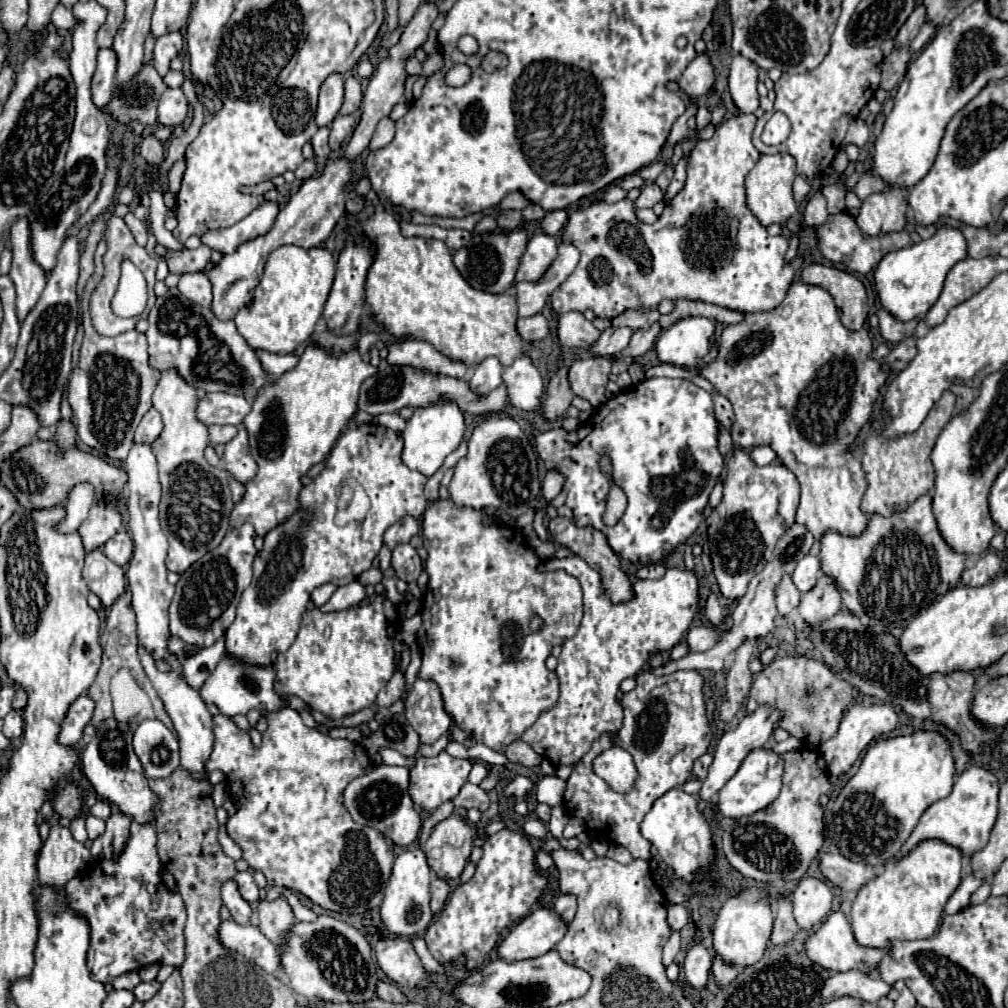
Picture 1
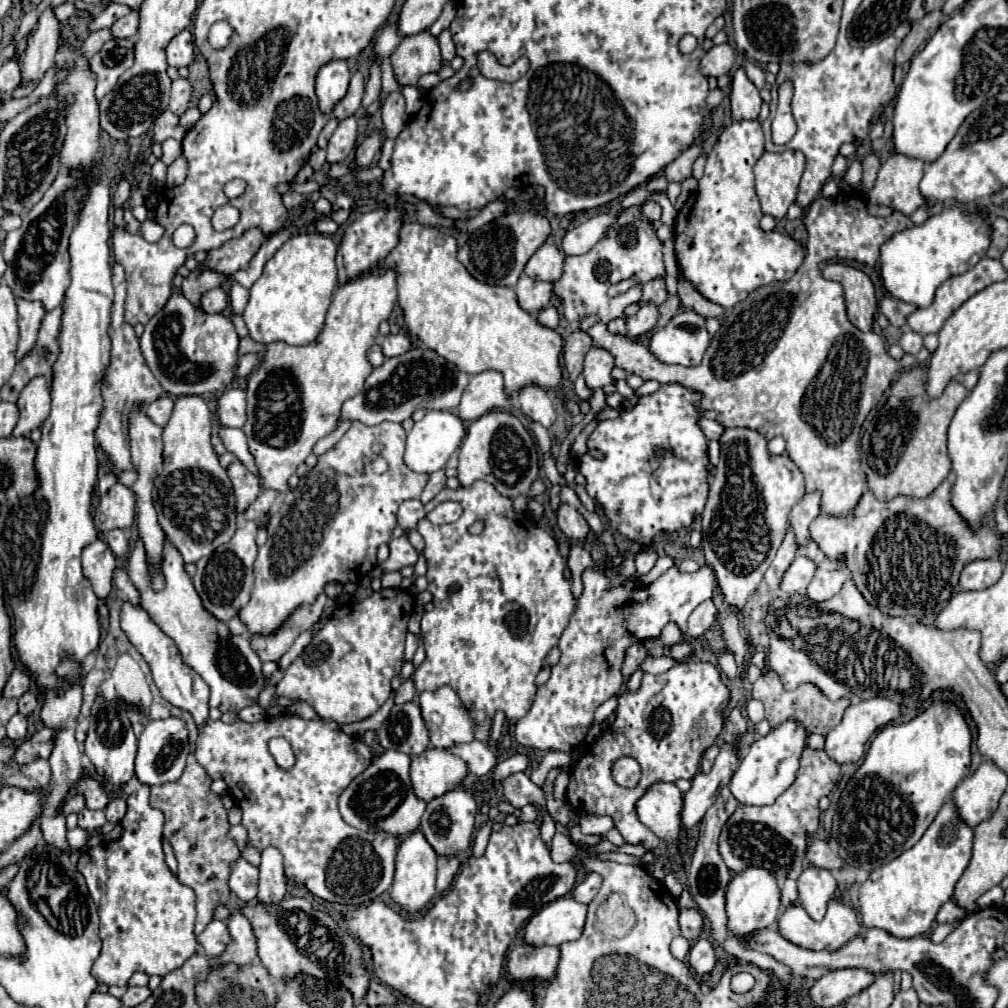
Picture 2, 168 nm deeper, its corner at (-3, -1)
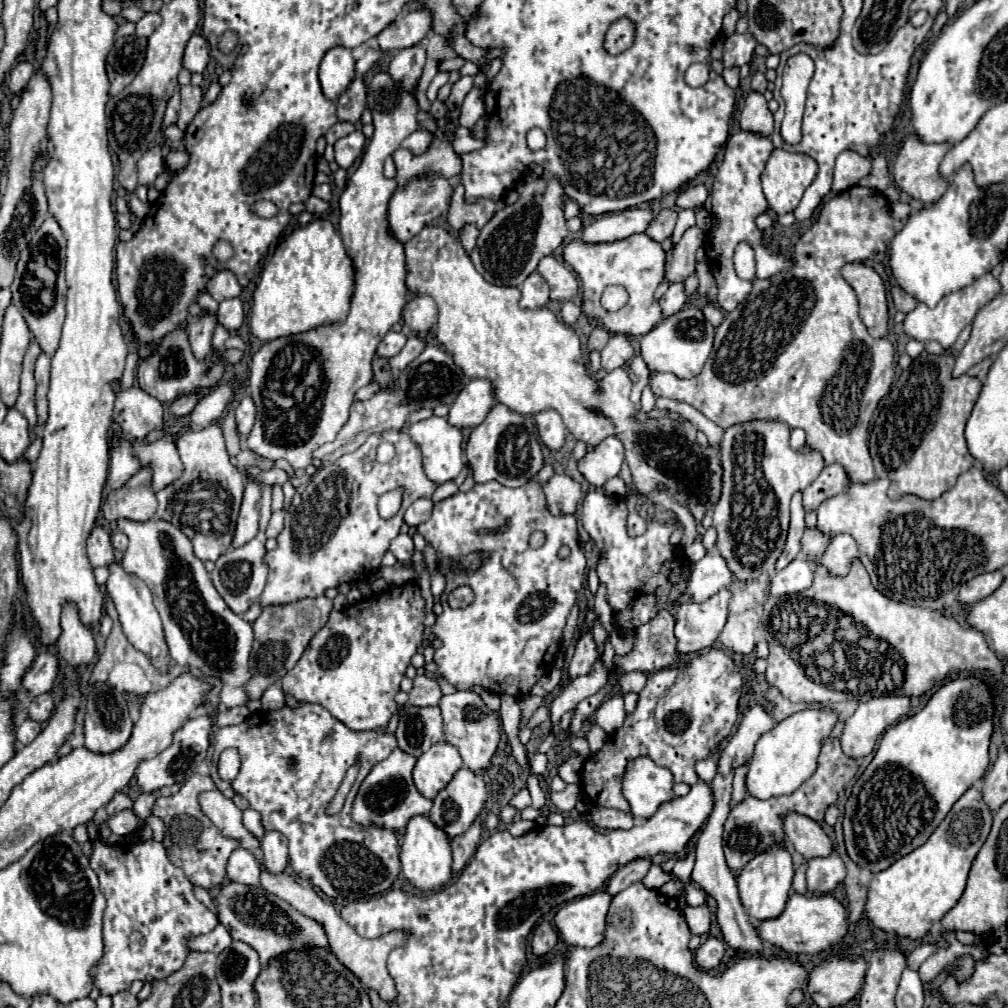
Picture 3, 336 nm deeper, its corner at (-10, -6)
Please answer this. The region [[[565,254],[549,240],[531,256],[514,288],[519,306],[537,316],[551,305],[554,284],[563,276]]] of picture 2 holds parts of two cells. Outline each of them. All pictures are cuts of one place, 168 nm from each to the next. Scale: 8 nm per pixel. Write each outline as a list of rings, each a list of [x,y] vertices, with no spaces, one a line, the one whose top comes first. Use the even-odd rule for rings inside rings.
[[[549,240],[539,247],[524,268],[524,274],[531,279],[555,284],[563,276],[565,254],[555,241]]]
[[[522,274],[514,290],[519,306],[530,315],[537,316],[542,309],[551,305],[554,284],[531,279],[527,274]]]

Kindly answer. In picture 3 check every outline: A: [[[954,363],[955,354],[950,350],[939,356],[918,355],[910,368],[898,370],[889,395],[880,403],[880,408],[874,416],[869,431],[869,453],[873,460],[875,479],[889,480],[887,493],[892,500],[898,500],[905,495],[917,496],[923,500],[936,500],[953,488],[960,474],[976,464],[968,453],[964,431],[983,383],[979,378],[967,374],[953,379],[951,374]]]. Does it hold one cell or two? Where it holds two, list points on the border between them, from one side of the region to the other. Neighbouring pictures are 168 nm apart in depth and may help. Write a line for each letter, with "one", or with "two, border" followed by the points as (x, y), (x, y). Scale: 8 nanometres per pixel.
A: one

